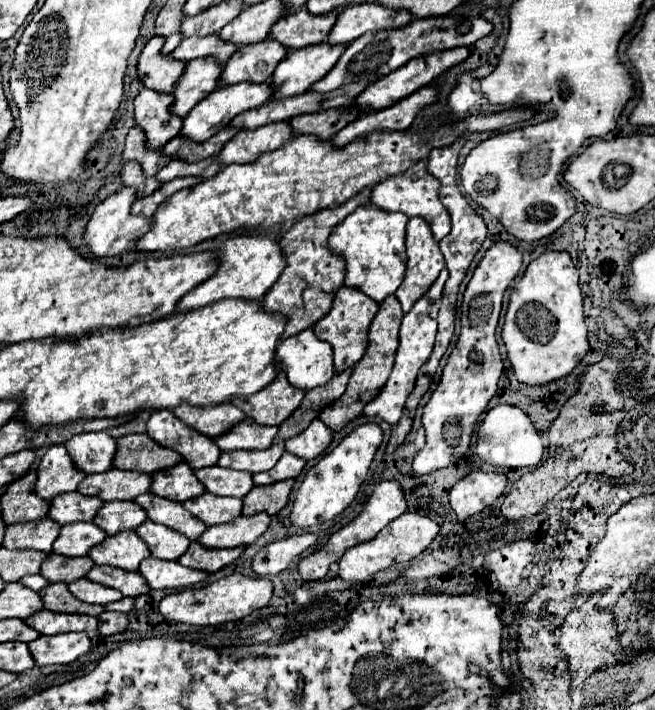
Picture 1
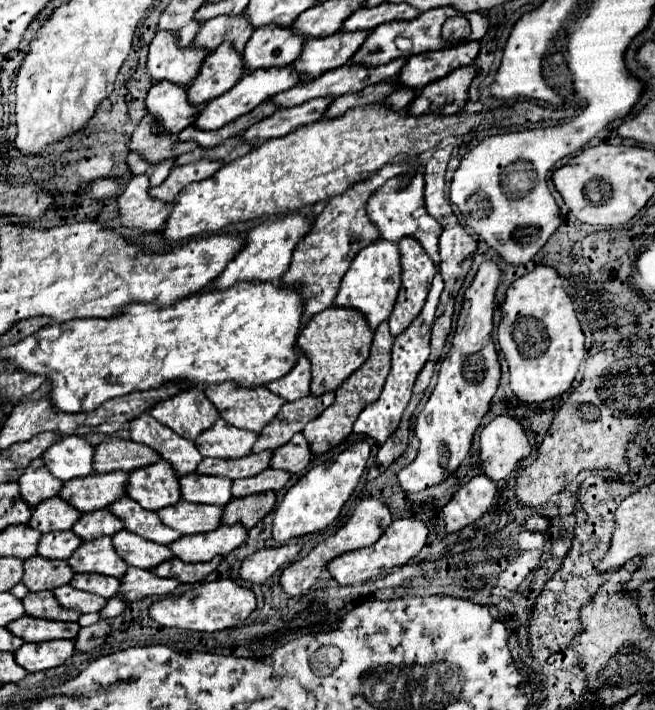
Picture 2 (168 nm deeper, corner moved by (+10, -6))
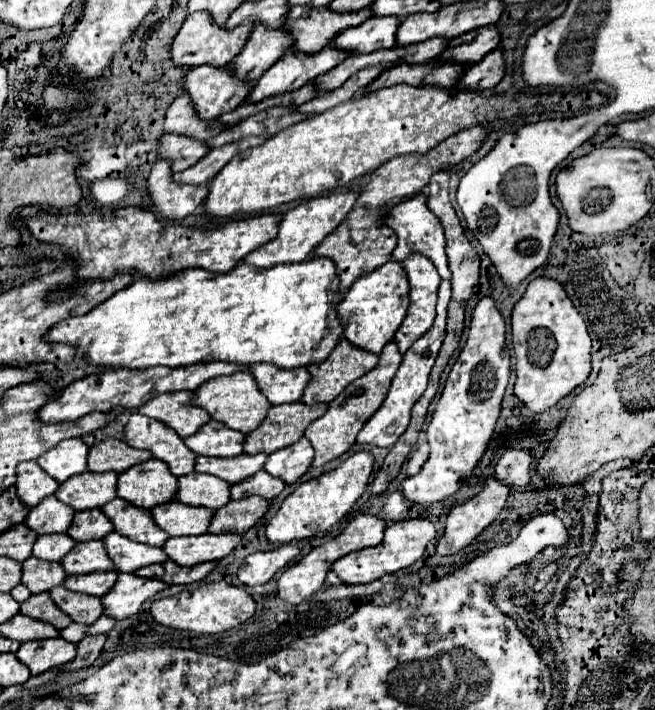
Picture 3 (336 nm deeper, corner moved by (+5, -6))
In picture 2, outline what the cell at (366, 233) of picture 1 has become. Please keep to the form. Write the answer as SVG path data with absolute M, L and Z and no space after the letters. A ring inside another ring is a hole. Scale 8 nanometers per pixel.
M380 237L380 239L372 241L372 245L366 245L364 249L360 249L360 253L354 257L350 269L342 277L342 285L334 299L334 305L336 307L354 307L354 309L362 311L368 319L370 329L376 329L378 323L388 319L388 315L394 307L398 289L400 289L398 245Z

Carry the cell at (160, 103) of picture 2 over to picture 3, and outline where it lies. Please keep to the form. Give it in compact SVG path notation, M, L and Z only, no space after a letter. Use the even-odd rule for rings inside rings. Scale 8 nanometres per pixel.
M229 63L225 67L193 67L185 75L185 93L193 99L201 119L217 119L233 111L249 97L253 87L255 81L241 83L241 79L233 79Z

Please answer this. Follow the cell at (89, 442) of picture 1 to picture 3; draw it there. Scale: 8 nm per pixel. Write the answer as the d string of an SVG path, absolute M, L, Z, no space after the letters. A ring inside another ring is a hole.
M75 437L75 439L61 441L57 443L57 447L45 451L37 459L37 463L55 481L63 483L69 477L83 473L87 469L87 453L89 453L89 447L79 437Z

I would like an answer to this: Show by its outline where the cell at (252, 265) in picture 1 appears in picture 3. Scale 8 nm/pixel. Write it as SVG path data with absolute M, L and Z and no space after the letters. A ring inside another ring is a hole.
M331 191L319 197L311 197L307 201L303 201L301 205L297 205L295 209L291 209L289 213L283 215L283 221L279 223L279 235L277 239L261 245L259 249L255 249L253 253L249 253L243 261L261 269L273 267L277 263L301 263L305 261L311 251L329 235L333 233L339 223L347 217L347 213L353 209L353 203L357 201L359 191Z

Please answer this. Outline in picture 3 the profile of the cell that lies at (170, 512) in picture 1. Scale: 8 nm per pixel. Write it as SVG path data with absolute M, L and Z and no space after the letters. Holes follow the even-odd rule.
M115 497L113 501L105 503L101 511L113 523L115 531L123 537L129 537L133 541L153 545L153 547L161 547L169 539L169 535L153 523L153 517L147 509L139 509L127 503L125 499Z

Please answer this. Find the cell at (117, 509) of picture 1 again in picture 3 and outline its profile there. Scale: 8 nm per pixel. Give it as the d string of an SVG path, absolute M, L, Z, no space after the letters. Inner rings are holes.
M89 509L75 513L67 535L71 535L71 539L75 541L91 541L91 539L103 539L111 531L113 531L113 523L103 515L103 511Z

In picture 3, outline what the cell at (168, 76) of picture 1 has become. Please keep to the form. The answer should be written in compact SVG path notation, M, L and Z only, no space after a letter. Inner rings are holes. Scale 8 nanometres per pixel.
M209 11L191 13L185 19L181 31L177 33L177 37L171 45L171 59L177 65L189 65L189 67L195 67L195 65L223 67L237 57L237 51L241 51L241 47L245 45L245 39L249 39L249 31L255 27L255 23L257 23L257 19L249 19L249 23L241 23L233 31L229 31L225 25L213 23Z

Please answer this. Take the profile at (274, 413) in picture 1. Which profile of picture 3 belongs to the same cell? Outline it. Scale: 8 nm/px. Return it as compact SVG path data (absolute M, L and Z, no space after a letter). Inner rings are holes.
M239 371L233 375L213 377L213 379L205 381L201 387L197 387L197 391L193 391L191 403L205 409L211 415L211 419L227 425L229 429L241 431L241 433L251 433L253 429L257 429L259 423L265 419L267 411L271 409L271 403L265 399L265 395L261 395L261 391L249 371Z

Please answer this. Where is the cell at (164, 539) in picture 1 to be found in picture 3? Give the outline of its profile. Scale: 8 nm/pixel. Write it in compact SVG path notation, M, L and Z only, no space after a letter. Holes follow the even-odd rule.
M111 533L103 539L107 555L111 555L111 561L115 565L117 573L135 573L137 569L153 563L165 563L167 555L163 549L141 545L137 541L131 541L119 533Z

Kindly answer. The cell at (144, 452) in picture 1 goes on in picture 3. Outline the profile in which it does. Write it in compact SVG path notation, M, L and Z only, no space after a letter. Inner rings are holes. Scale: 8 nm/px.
M103 439L101 443L89 449L87 467L89 471L95 471L95 473L103 473L103 471L123 473L125 469L149 459L151 459L151 453L145 449L133 449L119 439Z

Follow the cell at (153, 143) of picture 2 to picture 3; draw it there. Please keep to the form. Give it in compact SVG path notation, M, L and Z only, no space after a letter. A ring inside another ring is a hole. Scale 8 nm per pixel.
M179 95L171 107L167 109L167 117L165 117L165 133L181 133L181 135L189 135L201 141L207 141L211 137L215 137L217 133L221 133L227 125L221 121L207 121L207 119L197 119L197 115L193 115L193 103L189 103L189 95Z

